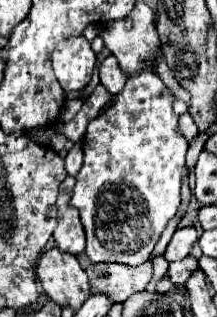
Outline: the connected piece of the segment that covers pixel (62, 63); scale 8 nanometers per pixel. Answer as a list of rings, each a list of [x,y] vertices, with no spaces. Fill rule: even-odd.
[[[83,35],[69,37],[59,43],[53,51],[53,69],[65,91],[81,91],[91,81],[95,69],[91,43]]]

